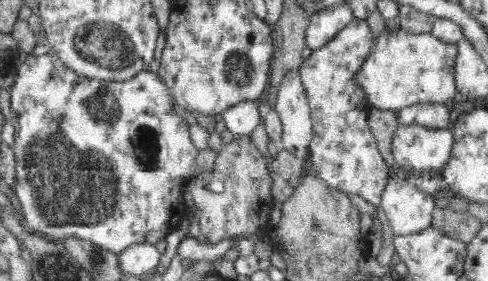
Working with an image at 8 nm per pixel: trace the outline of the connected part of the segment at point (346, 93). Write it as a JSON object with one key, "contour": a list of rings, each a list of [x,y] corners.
{"contour":[[[355,17],[321,48],[313,50],[298,67],[298,72],[310,107],[312,140],[309,159],[314,176],[330,188],[356,194],[378,207],[388,186],[390,171],[368,124],[373,106],[356,79],[372,53],[374,42],[367,20]]]}

